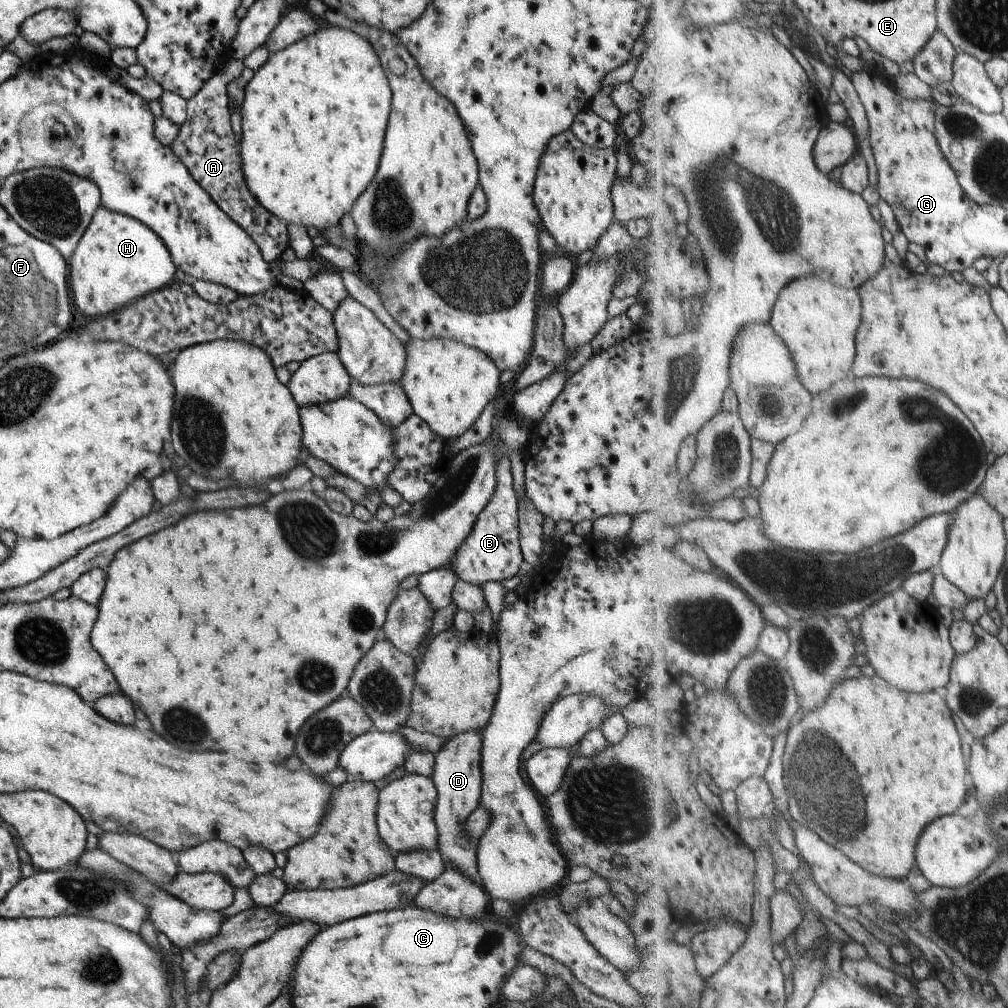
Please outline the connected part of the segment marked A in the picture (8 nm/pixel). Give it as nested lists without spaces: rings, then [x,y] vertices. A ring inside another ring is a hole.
[[[233,59],[211,76],[192,98],[186,101],[186,118],[179,125],[175,140],[169,149],[187,168],[195,183],[211,198],[211,201],[229,220],[235,222],[253,240],[265,262],[279,259],[289,247],[286,224],[259,206],[245,188],[241,176],[240,152],[229,122],[228,99],[225,86],[241,75],[244,65]]]

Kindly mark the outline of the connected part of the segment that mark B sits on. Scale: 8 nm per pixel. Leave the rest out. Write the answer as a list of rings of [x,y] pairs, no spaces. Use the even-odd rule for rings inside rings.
[[[499,454],[495,468],[497,468],[497,486],[493,490],[493,496],[475,518],[469,534],[457,546],[451,566],[448,567],[456,578],[477,587],[485,582],[500,583],[501,580],[510,579],[525,568],[519,548],[517,500],[512,487],[508,456]]]

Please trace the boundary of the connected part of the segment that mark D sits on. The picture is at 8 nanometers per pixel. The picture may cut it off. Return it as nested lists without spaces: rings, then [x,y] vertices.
[[[469,730],[449,738],[443,748],[434,755],[435,766],[431,774],[431,781],[435,786],[436,804],[433,820],[437,830],[437,849],[441,860],[447,865],[473,880],[480,882],[477,873],[477,858],[475,858],[475,842],[465,836],[465,822],[467,816],[479,805],[481,796],[480,772],[481,732]]]

